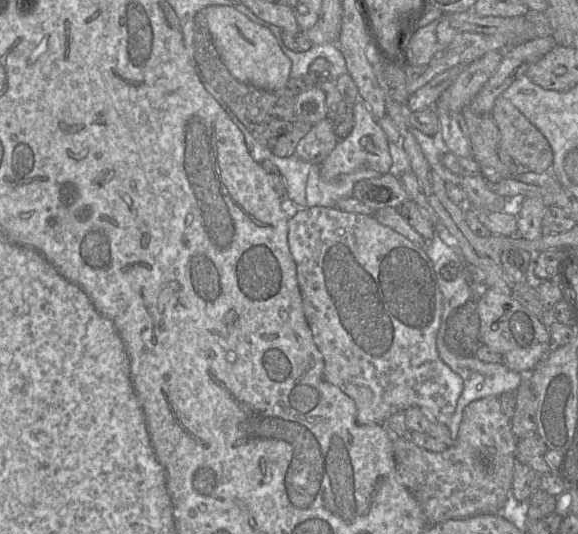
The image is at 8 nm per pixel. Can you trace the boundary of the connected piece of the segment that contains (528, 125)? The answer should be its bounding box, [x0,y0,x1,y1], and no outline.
[491,95,553,173]

